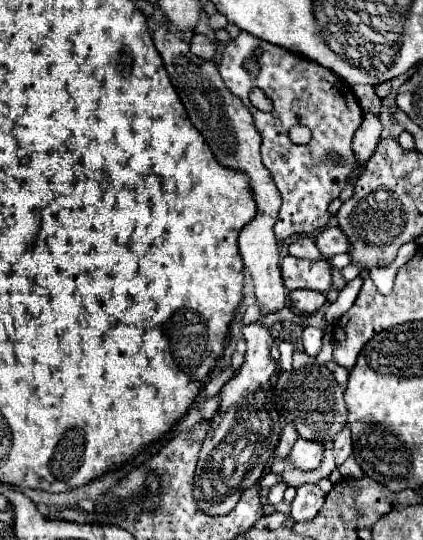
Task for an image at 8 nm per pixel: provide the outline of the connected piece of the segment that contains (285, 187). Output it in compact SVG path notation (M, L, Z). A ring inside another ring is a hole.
M240 32L234 42L228 42L222 60L220 60L220 76L228 90L232 90L236 96L242 98L242 102L250 108L256 120L256 128L262 134L262 162L270 170L276 188L282 194L282 206L280 206L280 216L274 226L274 234L278 240L286 240L294 234L310 234L318 228L324 228L328 222L328 204L340 196L344 186L350 182L350 176L354 176L360 170L360 164L356 164L356 156L352 152L352 136L358 130L358 100L352 96L348 90L348 84L336 76L332 70L296 54L288 52L286 48L280 48L276 44L268 44L266 40L260 40L248 32ZM254 48L262 48L262 54L256 58L258 62L258 74L252 76L246 66L244 66L244 54L254 54ZM260 88L272 102L274 108L272 112L262 112L256 110L250 102L250 90ZM292 126L308 126L312 132L312 140L308 144L294 144L290 140L290 128Z

